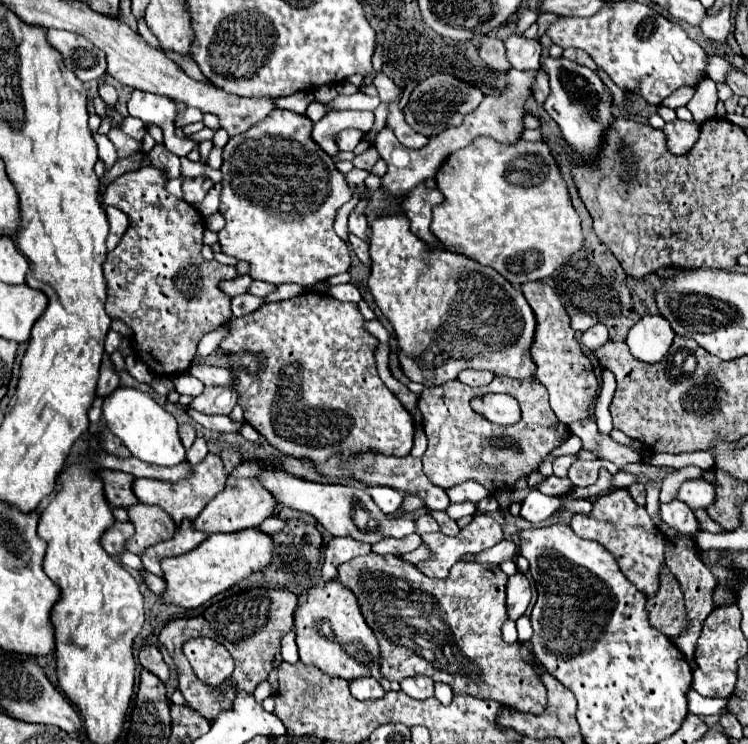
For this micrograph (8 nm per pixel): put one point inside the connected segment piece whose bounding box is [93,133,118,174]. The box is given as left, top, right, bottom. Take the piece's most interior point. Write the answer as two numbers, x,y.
107,152

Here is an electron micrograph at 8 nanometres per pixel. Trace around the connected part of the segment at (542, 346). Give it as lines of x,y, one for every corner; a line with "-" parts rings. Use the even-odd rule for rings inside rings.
528,281
520,287
528,305
536,317
536,341
532,341
532,361
536,361
536,379
550,393
550,407
568,425
590,415
590,407
598,395
598,381
592,371
590,359
582,353
580,343
574,339
574,329
570,327
570,317
556,297
554,289
542,281

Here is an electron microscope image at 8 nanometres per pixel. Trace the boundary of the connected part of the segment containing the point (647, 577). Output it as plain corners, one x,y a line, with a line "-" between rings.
614,489
594,501
594,509
588,515
572,515
572,531
582,537
600,543
606,551
614,555
624,577
636,585
644,595
654,595
658,591
658,569
664,563
664,545
666,537
660,533
646,513
644,507
632,501
626,489

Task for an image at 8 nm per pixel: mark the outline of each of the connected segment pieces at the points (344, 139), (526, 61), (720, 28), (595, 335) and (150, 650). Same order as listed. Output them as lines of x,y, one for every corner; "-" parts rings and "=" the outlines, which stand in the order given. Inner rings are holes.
344,129
340,133
336,133
336,143
340,151
354,151
354,147
362,141
364,133
358,129
=
510,35
506,41
506,57
514,69
540,69
542,45
534,39
=
724,5
718,13
706,13
704,21
700,23
700,29
708,39
718,41
718,43
726,43
726,37
732,29
730,5
=
596,323
588,331
584,331
584,335
582,335
582,345
586,345
592,351
602,347
606,341
608,341
608,329
604,323
=
144,645
140,647
140,653
138,653
138,661
144,669
148,669
150,673
154,673
160,681
168,681
170,677
170,671
162,659
162,653
158,651
156,645

